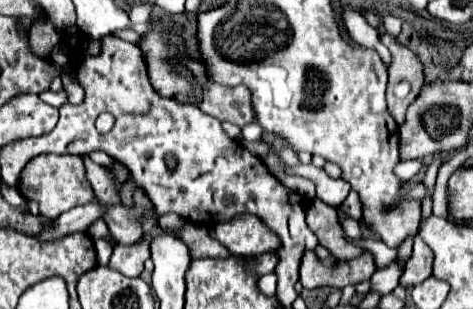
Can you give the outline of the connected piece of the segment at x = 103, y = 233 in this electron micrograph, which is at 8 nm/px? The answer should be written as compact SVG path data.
M95 220L93 224L89 224L89 228L87 228L87 234L93 238L93 240L99 240L99 238L105 238L111 246L117 246L117 240L113 238L113 234L109 232L109 228L107 228L107 224L103 222L103 220Z

